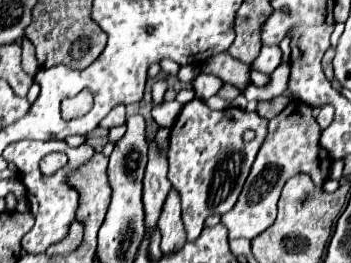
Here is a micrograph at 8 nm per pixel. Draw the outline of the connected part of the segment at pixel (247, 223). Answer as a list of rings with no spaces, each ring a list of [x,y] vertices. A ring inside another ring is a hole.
[[[289,103],[277,117],[269,119],[265,141],[261,143],[257,159],[247,177],[247,183],[241,191],[241,197],[235,209],[231,209],[227,215],[221,217],[221,223],[229,229],[229,239],[237,237],[255,239],[259,233],[263,233],[267,227],[273,225],[277,215],[279,193],[289,177],[307,173],[317,187],[321,187],[327,181],[331,159],[327,151],[323,151],[323,147],[319,145],[319,133],[321,127],[313,119],[311,107],[305,103]]]

